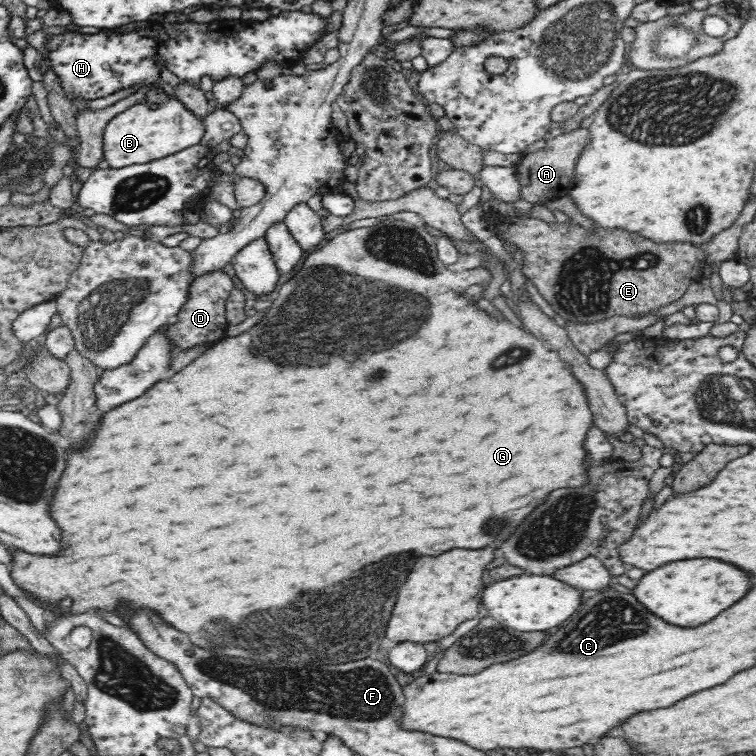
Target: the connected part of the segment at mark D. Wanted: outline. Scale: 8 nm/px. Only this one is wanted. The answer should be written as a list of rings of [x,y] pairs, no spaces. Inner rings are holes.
[[[215,270],[204,273],[196,277],[188,290],[188,300],[180,306],[180,313],[168,323],[167,336],[171,346],[173,346],[174,355],[187,351],[196,346],[205,346],[207,349],[212,348],[218,341],[224,340],[228,332],[228,318],[227,318],[227,300],[230,293],[234,290],[234,282],[228,273],[222,270]]]

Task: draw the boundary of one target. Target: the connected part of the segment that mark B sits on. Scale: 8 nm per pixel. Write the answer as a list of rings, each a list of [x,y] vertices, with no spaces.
[[[162,96],[166,101],[156,106],[137,103],[109,121],[103,132],[104,160],[110,168],[124,168],[166,158],[201,142],[205,125],[188,111],[176,97]]]

